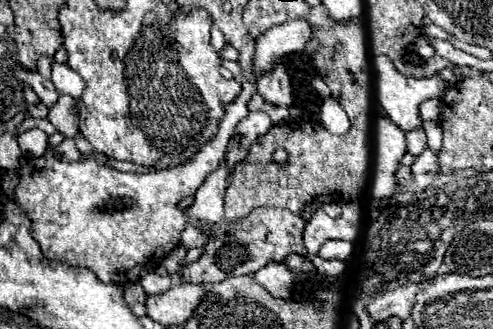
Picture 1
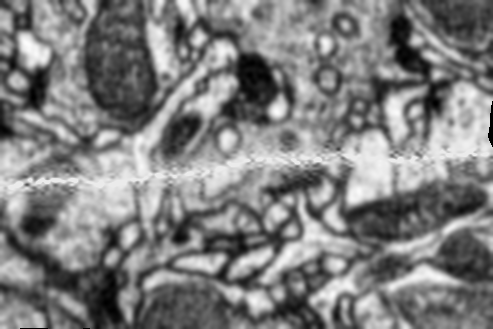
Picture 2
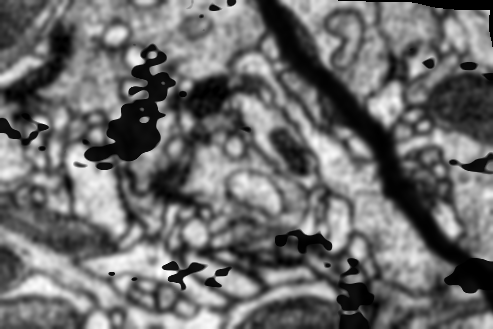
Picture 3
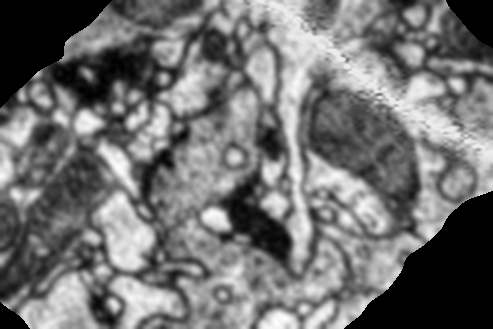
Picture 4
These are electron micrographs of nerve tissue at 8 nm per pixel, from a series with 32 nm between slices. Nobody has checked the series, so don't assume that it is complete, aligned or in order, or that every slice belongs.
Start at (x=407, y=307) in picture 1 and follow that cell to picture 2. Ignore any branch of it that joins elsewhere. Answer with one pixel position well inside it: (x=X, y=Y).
(x=371, y=313)

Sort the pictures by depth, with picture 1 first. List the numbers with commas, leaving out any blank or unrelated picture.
1, 4, 2, 3

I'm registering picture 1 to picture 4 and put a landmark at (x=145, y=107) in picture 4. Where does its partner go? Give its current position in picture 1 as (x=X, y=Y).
(x=324, y=253)

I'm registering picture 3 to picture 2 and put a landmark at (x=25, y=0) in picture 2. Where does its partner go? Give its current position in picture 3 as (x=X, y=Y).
(x=396, y=47)

